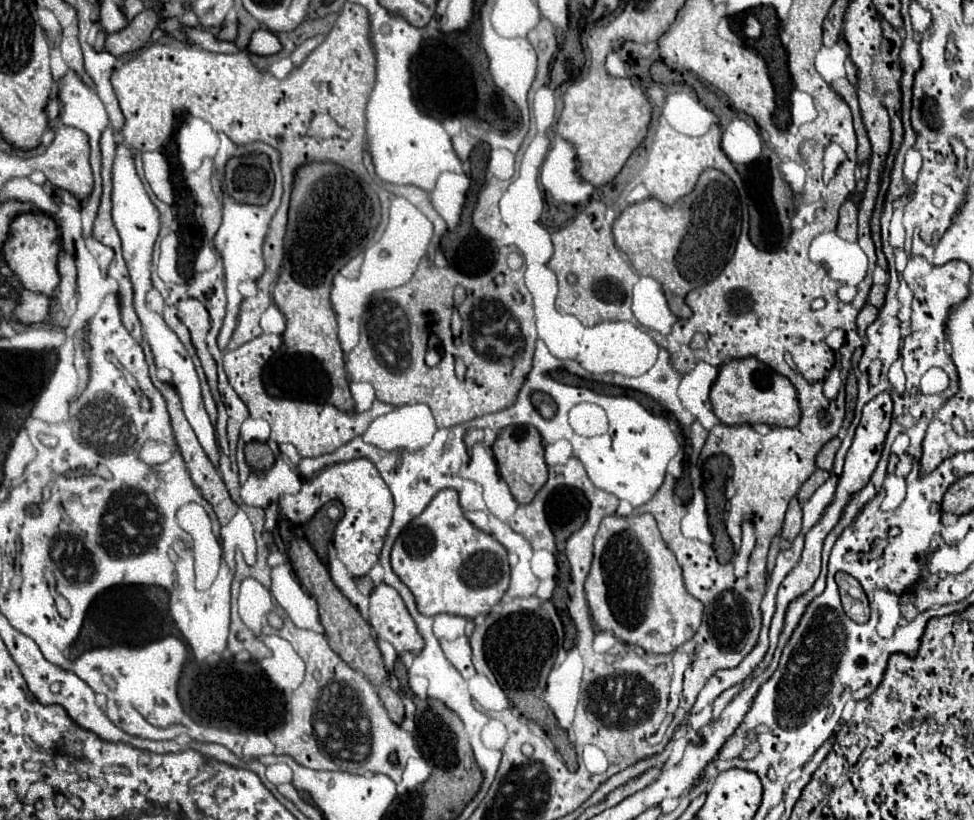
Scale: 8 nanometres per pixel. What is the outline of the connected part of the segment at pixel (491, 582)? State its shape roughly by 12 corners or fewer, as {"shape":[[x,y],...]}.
{"shape":[[440,490],[396,538],[424,616],[476,618],[510,584],[506,548]]}

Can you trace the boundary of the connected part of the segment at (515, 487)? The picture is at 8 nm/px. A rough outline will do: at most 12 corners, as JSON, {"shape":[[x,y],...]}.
{"shape":[[508,426],[492,450],[516,502],[548,480],[540,432]]}

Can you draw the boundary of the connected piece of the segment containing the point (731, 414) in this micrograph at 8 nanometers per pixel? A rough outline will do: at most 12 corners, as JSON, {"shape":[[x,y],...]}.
{"shape":[[756,358],[720,366],[712,412],[726,426],[800,422],[792,382]]}

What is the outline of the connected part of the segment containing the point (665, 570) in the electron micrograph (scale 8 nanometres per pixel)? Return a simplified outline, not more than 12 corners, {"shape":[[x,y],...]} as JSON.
{"shape":[[652,514],[606,516],[584,588],[596,626],[672,654],[704,606]]}

